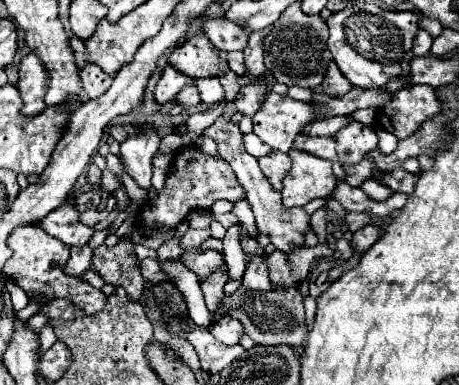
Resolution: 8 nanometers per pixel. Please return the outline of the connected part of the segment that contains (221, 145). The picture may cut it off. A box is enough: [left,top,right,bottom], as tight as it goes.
[200,116,308,252]

